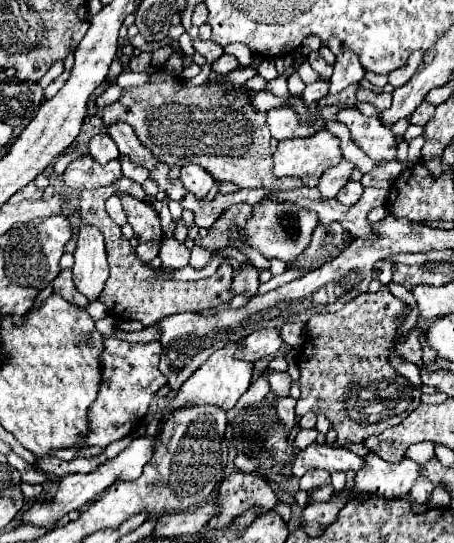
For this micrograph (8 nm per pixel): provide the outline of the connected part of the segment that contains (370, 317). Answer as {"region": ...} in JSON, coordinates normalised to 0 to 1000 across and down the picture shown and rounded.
{"region":[[[855,527],[828,541],[793,541],[736,578],[692,578],[678,593],[678,641],[656,652],[661,722],[652,766],[674,759],[714,759],[744,796],[749,821],[802,814],[815,803],[881,781],[921,744],[925,715],[890,700],[855,667],[855,645],[868,637],[868,615],[894,560],[872,549]]]}

